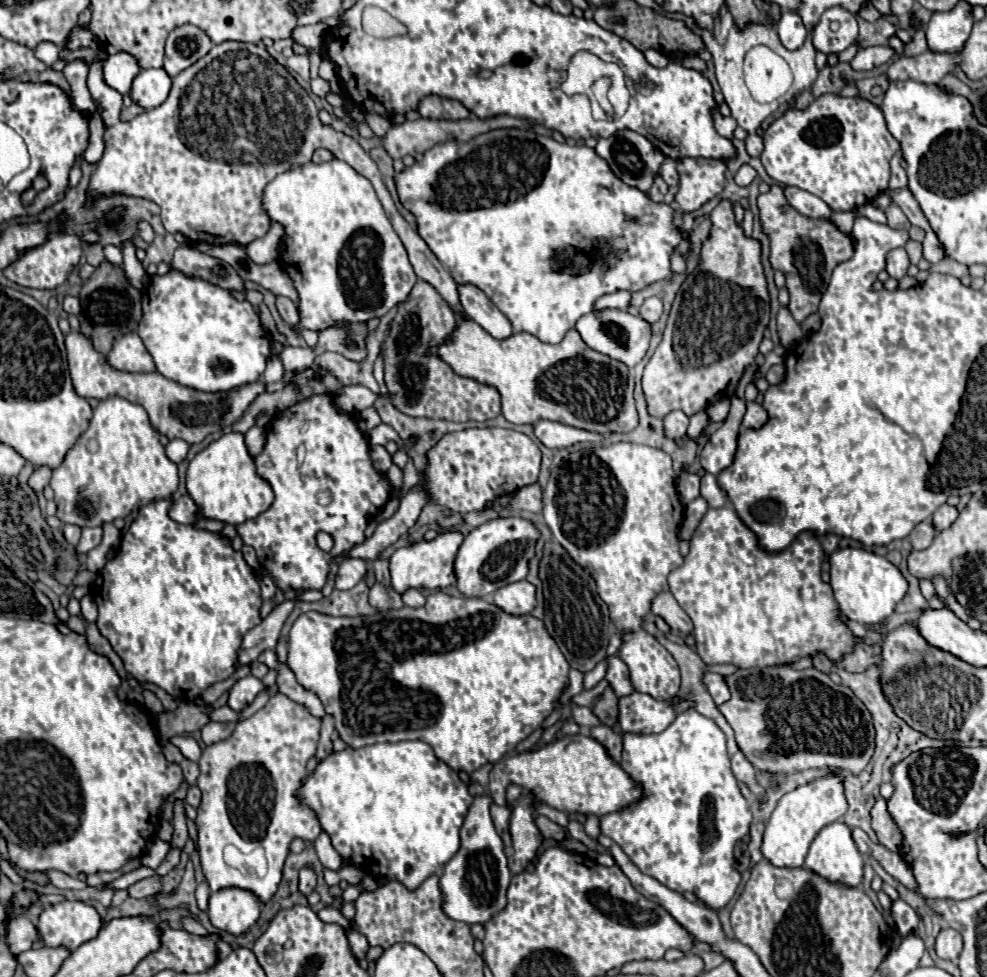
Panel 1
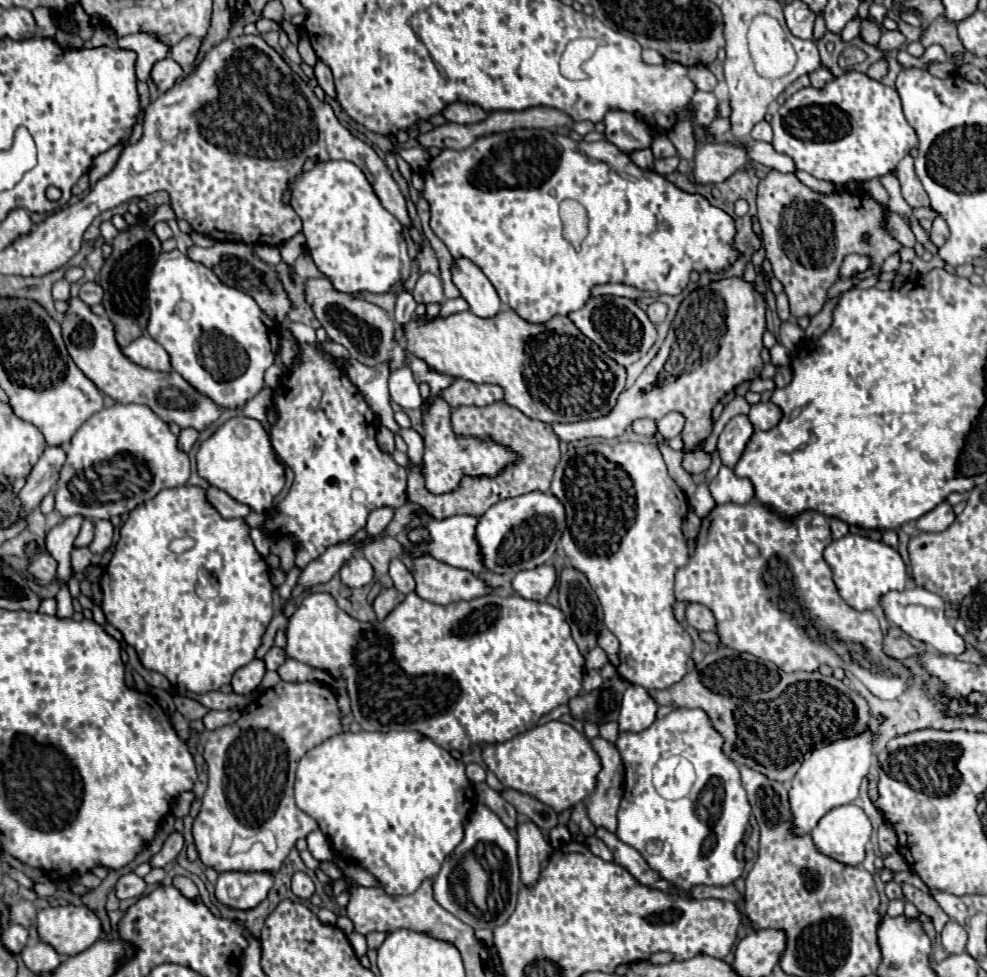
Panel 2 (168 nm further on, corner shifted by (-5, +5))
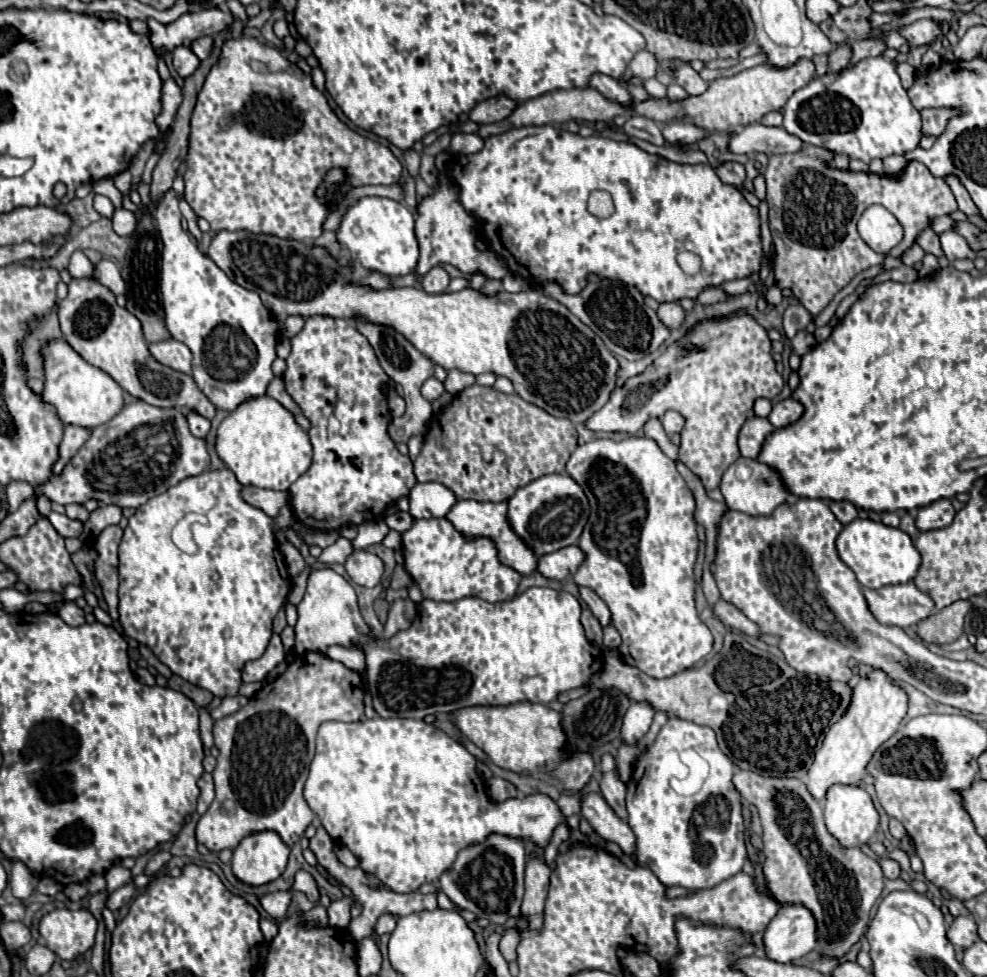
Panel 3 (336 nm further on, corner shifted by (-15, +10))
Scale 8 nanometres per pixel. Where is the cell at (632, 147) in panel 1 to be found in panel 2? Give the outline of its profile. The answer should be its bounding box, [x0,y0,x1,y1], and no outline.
[605,109,651,153]

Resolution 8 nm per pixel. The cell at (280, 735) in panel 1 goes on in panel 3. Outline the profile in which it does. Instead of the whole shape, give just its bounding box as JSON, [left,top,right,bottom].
[197,654,363,852]

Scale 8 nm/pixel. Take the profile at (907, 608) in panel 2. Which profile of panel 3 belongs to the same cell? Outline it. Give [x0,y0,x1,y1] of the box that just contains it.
[863,582,935,628]

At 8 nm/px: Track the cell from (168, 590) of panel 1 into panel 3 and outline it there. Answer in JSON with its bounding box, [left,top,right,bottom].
[119,468,291,698]

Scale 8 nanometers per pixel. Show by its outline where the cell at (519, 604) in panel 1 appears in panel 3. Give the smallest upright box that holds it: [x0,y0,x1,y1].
[537,546,583,580]

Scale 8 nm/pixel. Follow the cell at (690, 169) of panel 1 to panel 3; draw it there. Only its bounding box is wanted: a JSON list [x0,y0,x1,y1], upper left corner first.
[729,124,803,156]

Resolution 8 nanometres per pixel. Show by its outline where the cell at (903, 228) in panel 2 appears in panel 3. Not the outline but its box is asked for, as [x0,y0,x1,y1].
[917,228,941,256]

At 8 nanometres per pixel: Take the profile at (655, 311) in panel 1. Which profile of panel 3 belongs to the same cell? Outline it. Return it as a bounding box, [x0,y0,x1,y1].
[657,302,685,330]

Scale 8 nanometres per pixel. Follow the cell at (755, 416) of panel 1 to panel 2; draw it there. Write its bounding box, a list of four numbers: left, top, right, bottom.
[749,403,783,431]

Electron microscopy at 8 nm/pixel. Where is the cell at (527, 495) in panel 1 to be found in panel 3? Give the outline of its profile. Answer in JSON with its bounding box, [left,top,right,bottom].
[415,384,577,502]

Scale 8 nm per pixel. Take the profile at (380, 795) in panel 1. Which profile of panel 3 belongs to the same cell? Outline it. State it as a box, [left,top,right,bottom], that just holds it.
[305,716,561,892]

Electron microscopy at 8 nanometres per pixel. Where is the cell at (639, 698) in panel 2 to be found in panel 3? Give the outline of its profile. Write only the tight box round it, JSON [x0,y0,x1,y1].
[621,702,655,744]

